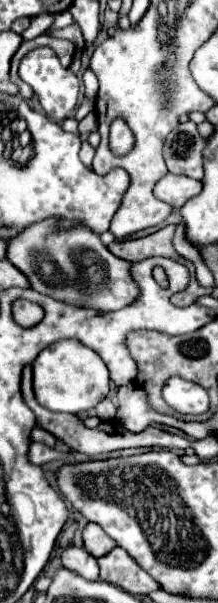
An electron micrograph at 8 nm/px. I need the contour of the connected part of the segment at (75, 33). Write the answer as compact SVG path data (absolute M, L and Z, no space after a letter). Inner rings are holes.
M71 25L65 29L53 29L53 31L45 31L45 35L57 37L57 39L69 39L71 43L75 43L79 49L83 47L83 37L81 37L81 29L79 25Z

